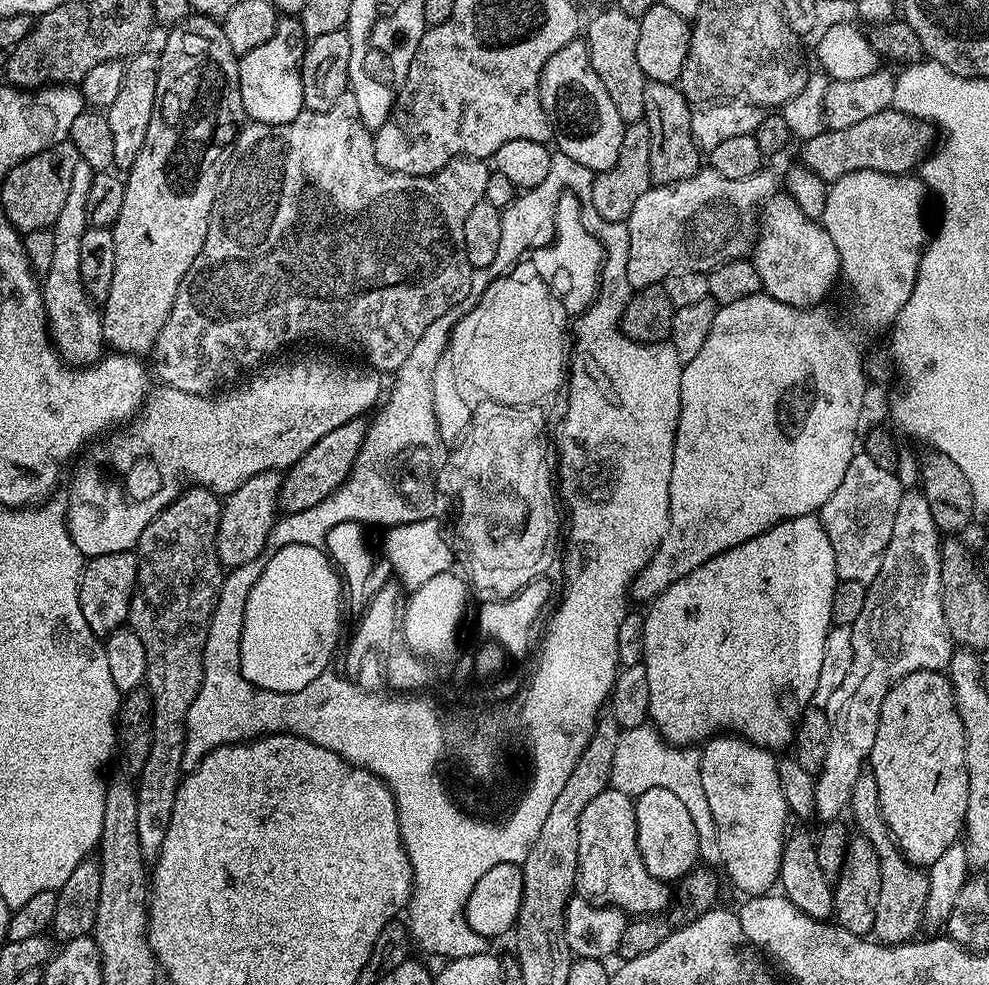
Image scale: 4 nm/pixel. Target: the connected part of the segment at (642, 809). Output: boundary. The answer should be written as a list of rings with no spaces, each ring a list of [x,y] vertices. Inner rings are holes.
[[[651,788],[646,794],[635,797],[636,849],[640,852],[646,870],[659,880],[676,882],[697,867],[702,851],[700,835],[694,828],[694,818],[690,818],[686,806],[670,790]]]

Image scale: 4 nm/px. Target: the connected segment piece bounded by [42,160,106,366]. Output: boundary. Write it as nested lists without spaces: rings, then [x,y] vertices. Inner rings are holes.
[[[80,160],[74,166],[74,178],[70,181],[70,194],[66,197],[66,206],[58,214],[51,230],[54,234],[54,256],[48,272],[42,276],[44,293],[44,312],[48,316],[48,334],[60,353],[61,361],[72,366],[91,366],[100,359],[106,345],[102,334],[102,312],[92,303],[82,282],[80,257],[82,255],[82,234],[89,228],[86,214],[86,198],[90,198],[90,182],[94,169]]]

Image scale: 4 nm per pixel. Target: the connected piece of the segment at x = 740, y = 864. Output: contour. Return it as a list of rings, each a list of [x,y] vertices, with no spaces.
[[[717,734],[699,749],[702,787],[706,789],[706,803],[710,805],[710,815],[714,818],[714,849],[724,863],[723,875],[744,892],[745,897],[762,896],[773,891],[780,879],[783,848],[789,831],[790,809],[782,794],[782,782],[778,760],[769,749],[759,748],[749,740],[735,734]]]

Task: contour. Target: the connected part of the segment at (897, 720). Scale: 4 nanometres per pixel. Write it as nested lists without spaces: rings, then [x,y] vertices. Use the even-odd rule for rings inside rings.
[[[918,670],[914,674],[906,674],[906,678],[899,680],[888,691],[880,707],[878,734],[874,738],[872,747],[870,771],[874,774],[874,782],[878,782],[878,802],[882,806],[886,826],[892,831],[892,837],[895,838],[896,845],[902,850],[902,854],[909,862],[917,866],[931,866],[934,862],[938,862],[938,858],[942,858],[943,852],[950,850],[950,846],[961,839],[962,833],[965,831],[964,819],[968,809],[968,767],[964,757],[964,723],[956,709],[956,695],[952,689],[952,683],[949,682],[943,671]]]

